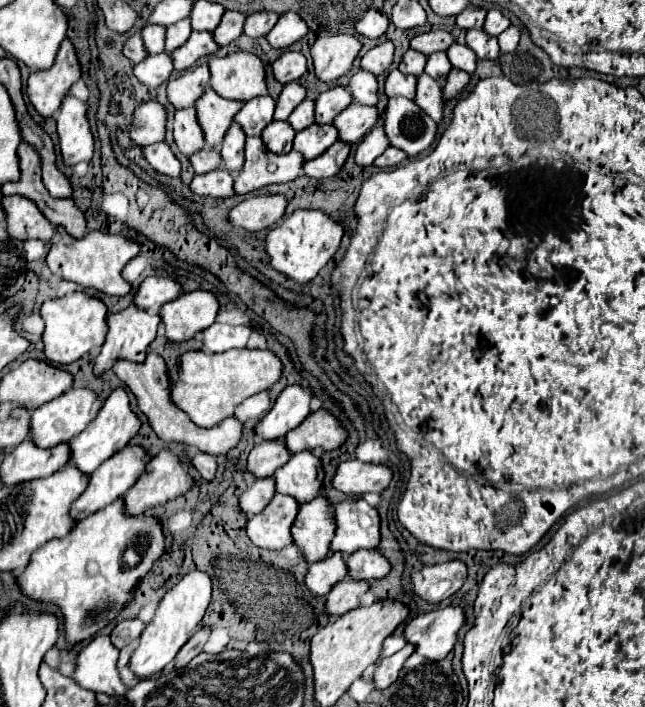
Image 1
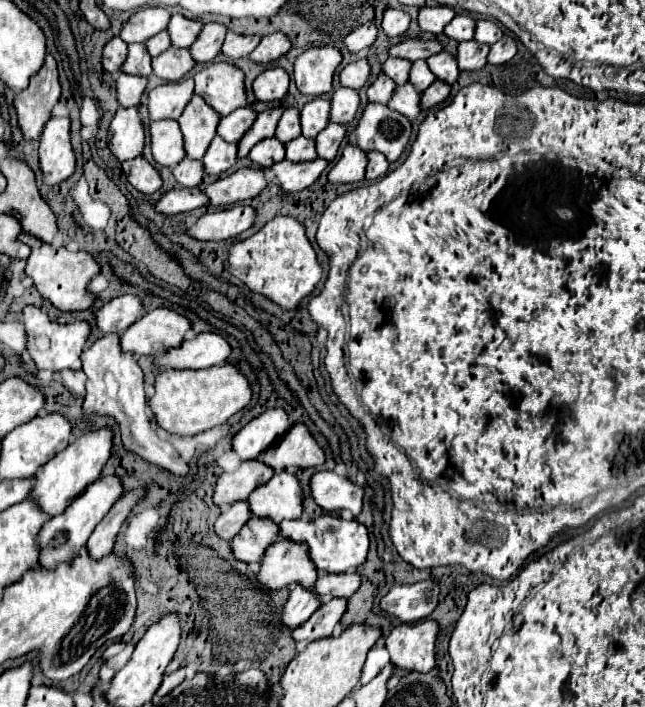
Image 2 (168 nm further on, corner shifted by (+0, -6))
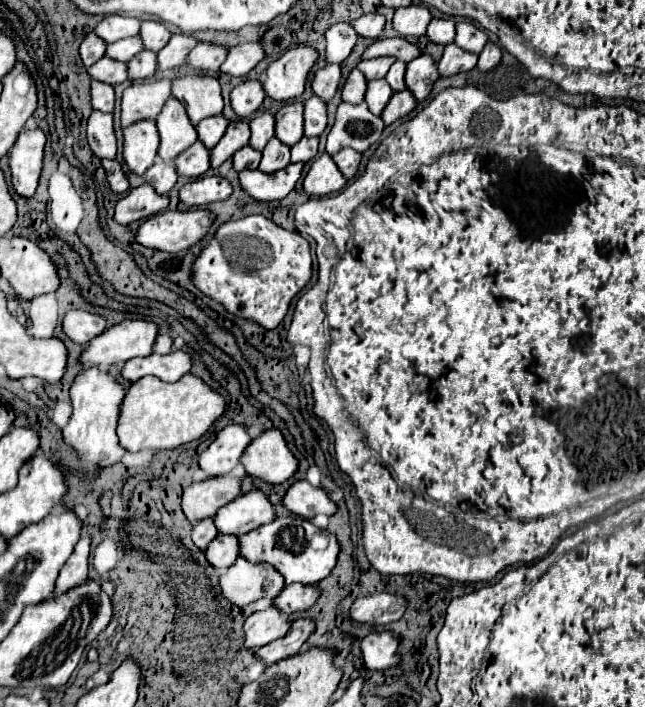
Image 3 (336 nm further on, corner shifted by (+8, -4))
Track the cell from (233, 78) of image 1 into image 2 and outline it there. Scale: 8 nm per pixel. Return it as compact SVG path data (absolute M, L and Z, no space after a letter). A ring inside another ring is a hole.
M211 64L195 74L195 94L221 116L245 106L245 84L241 68L233 64Z

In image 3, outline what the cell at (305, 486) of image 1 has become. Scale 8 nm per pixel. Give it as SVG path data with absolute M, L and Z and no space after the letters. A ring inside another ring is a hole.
M253 488L215 514L215 526L221 534L243 536L271 520L275 520L275 508L261 488Z

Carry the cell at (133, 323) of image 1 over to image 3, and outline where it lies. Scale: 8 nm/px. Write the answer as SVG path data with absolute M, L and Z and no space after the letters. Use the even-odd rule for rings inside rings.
M89 366L75 376L75 382L71 386L73 416L63 428L63 438L79 452L81 466L89 472L89 476L95 476L97 466L111 466L127 454L117 440L117 416L121 412L123 396L123 384L119 384L109 372L103 372L97 366Z

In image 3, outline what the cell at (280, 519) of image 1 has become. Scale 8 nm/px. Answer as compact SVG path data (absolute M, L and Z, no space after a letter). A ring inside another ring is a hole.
M219 534L205 550L209 564L213 564L215 568L221 568L221 570L227 570L233 564L233 560L239 558L237 556L237 544L239 544L237 536Z

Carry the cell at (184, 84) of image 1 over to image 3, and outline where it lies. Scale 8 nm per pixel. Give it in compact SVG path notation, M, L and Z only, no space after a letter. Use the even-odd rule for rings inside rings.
M151 80L131 84L121 100L121 124L129 126L137 120L155 118L165 100L171 98L171 80Z

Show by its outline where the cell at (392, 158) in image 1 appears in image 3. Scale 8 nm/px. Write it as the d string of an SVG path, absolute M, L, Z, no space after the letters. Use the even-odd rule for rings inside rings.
M343 148L339 154L333 156L335 164L339 166L339 170L343 172L345 178L355 178L359 172L359 164L361 164L361 154L351 150L351 148Z

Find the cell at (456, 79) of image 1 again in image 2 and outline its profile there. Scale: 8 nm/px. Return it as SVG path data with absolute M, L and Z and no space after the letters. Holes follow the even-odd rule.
M433 82L433 84L421 94L421 100L419 100L421 110L429 110L429 108L441 104L441 102L449 96L449 90L451 90L451 86L445 86L443 82Z

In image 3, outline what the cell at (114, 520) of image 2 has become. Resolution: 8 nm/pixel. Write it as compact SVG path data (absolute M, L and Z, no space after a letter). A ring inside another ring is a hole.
M81 536L77 542L73 556L65 562L65 566L59 572L57 584L55 584L55 594L67 592L73 586L79 586L89 572L89 554L91 554L91 536Z

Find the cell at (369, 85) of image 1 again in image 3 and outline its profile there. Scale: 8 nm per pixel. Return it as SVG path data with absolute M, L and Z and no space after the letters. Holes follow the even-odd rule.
M313 96L305 104L305 136L319 136L327 126L327 102Z

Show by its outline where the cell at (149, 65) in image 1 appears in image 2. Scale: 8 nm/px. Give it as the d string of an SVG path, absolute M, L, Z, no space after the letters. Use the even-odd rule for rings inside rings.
M119 74L115 86L117 86L117 102L121 104L121 108L131 108L139 104L139 98L147 86L147 78Z

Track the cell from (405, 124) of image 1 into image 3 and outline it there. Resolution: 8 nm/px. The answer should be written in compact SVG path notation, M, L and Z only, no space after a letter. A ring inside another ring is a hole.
M345 104L337 108L335 124L327 138L327 152L339 152L341 148L353 148L365 152L375 144L385 130L385 124L379 116L373 116L367 104Z

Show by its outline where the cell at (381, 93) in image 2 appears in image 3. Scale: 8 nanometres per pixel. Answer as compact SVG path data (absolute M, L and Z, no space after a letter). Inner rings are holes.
M353 68L345 86L343 86L343 102L361 104L365 100L365 88L367 88L367 80L365 80L363 72Z

